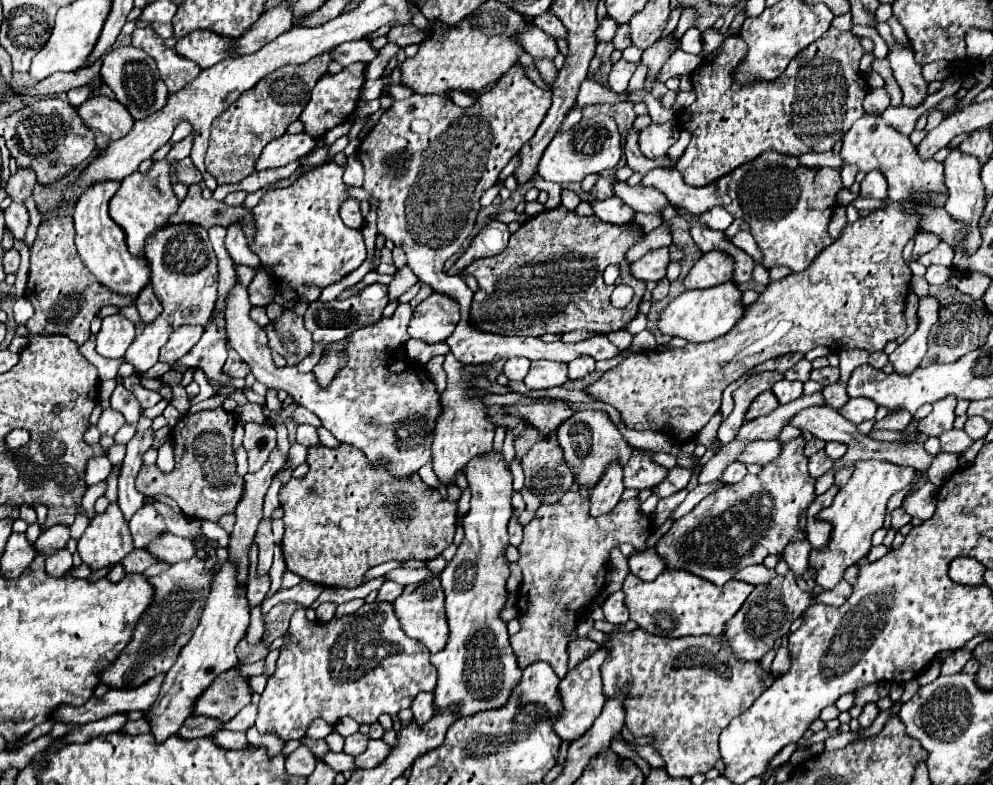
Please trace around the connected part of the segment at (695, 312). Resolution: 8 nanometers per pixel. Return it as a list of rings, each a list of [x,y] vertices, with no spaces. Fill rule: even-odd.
[[[726,282],[706,290],[684,290],[660,312],[658,330],[666,336],[678,336],[694,344],[710,342],[730,332],[732,326],[738,322],[738,318],[742,318],[744,306],[740,304],[740,296],[742,292],[736,288],[734,282]]]

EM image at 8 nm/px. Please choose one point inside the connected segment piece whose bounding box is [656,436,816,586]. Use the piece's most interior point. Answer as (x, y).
(738, 525)

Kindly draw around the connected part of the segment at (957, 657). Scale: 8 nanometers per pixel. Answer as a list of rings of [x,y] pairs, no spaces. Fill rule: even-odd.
[[[958,649],[952,652],[943,662],[940,675],[952,675],[960,672],[963,666],[973,658],[973,652]]]

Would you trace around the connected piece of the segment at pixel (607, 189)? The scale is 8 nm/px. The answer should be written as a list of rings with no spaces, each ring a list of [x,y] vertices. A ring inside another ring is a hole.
[[[602,176],[594,184],[594,188],[588,192],[581,190],[580,183],[569,183],[567,188],[576,192],[582,201],[589,202],[592,200],[602,200],[602,198],[610,198],[612,196],[612,182],[614,182],[614,176],[606,176],[606,178]]]

